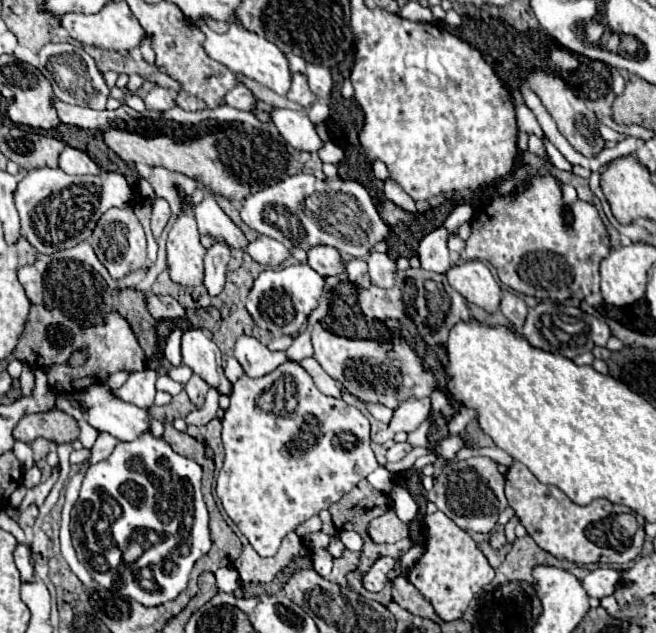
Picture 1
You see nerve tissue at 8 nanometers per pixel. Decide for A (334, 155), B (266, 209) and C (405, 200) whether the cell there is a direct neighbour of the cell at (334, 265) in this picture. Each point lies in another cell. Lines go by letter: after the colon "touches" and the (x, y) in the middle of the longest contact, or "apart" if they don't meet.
A: apart
B: touches (328, 245)
C: apart

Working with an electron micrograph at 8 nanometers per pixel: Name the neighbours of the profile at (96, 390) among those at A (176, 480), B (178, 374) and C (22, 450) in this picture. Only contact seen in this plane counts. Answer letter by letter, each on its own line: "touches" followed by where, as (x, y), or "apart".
A: touches (135, 437)
B: apart
C: apart

